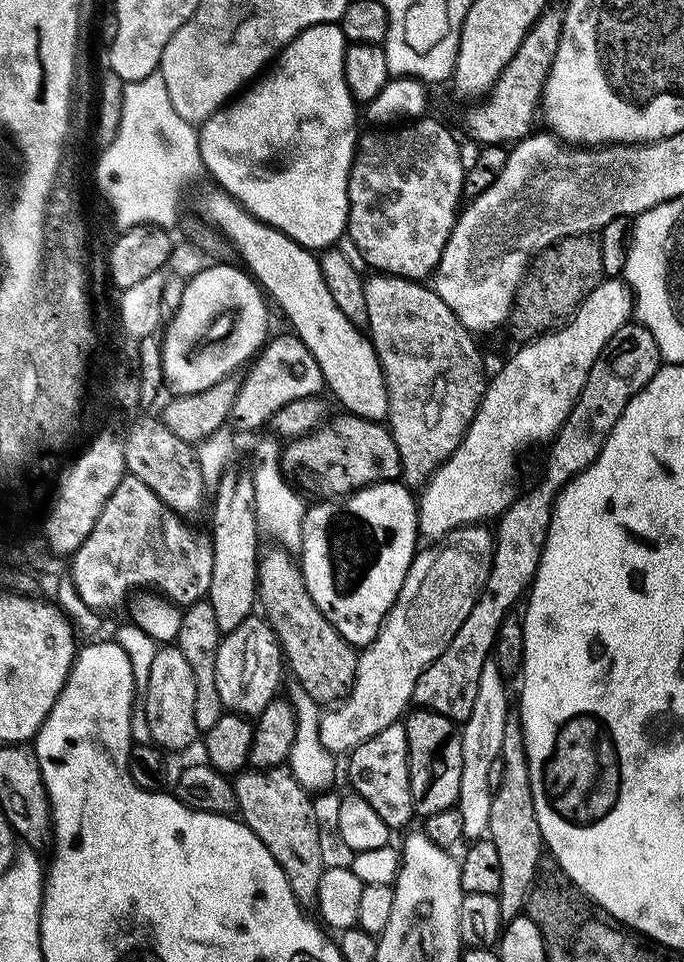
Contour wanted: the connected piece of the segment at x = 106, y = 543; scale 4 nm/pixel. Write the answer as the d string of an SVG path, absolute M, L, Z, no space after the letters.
M124 475L114 494L106 498L94 530L70 557L77 594L95 610L120 608L128 592L137 590L155 590L177 606L205 599L211 584L212 542L207 535L196 537L188 524L187 519L167 508L146 482Z

